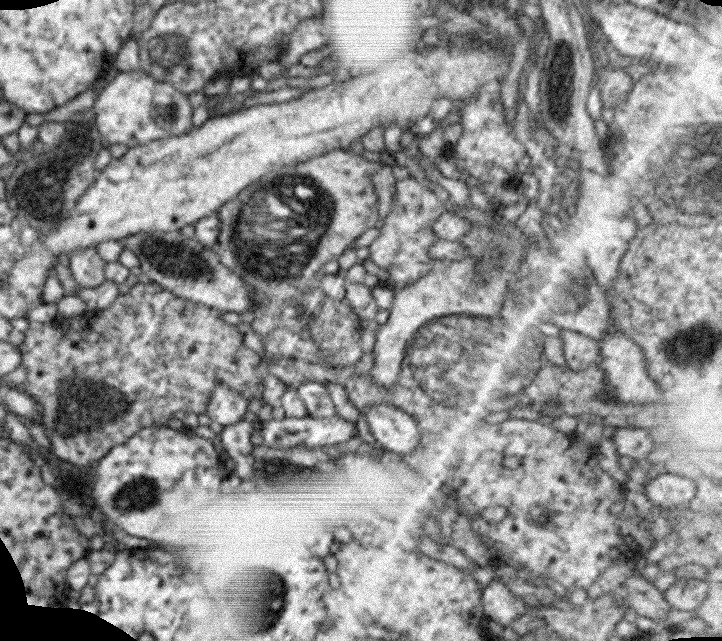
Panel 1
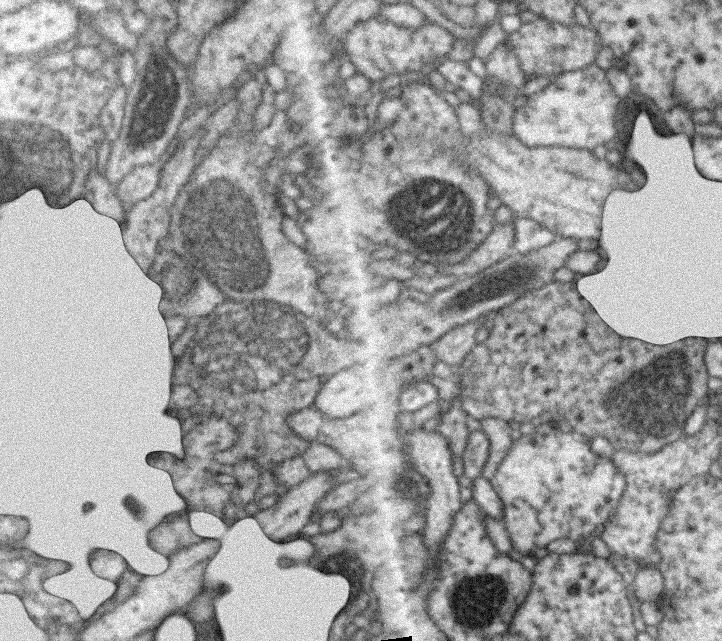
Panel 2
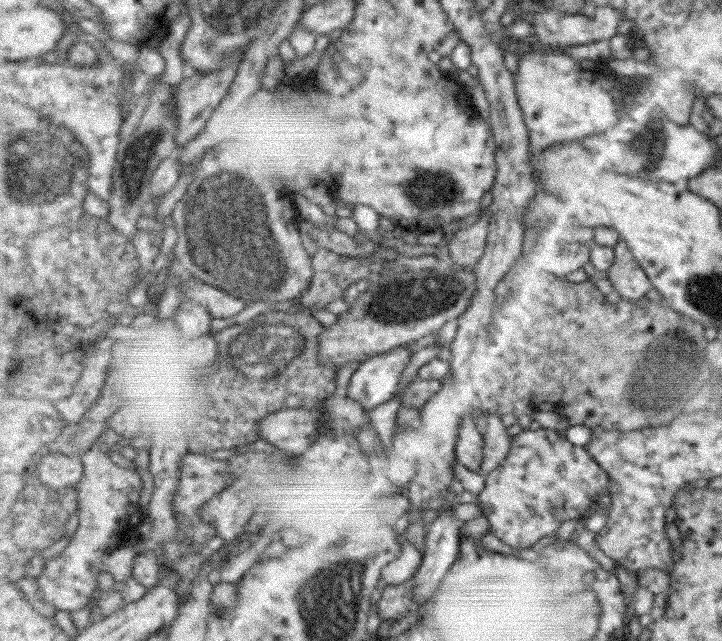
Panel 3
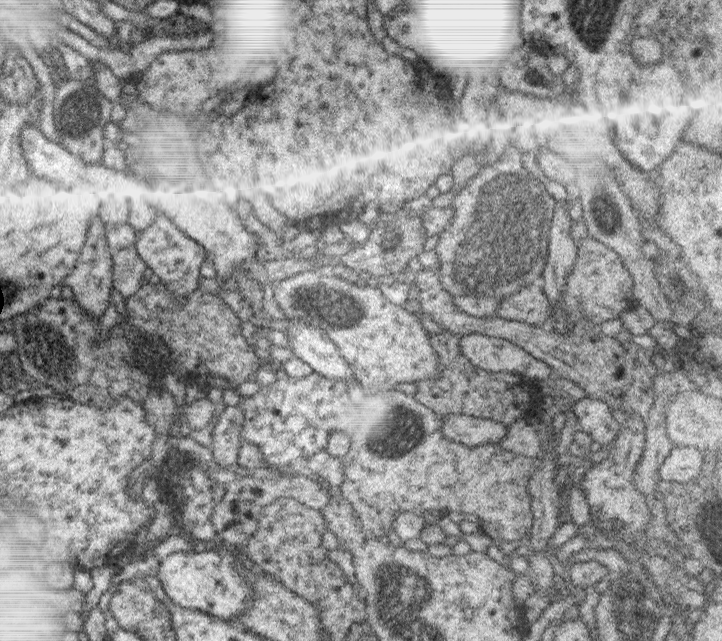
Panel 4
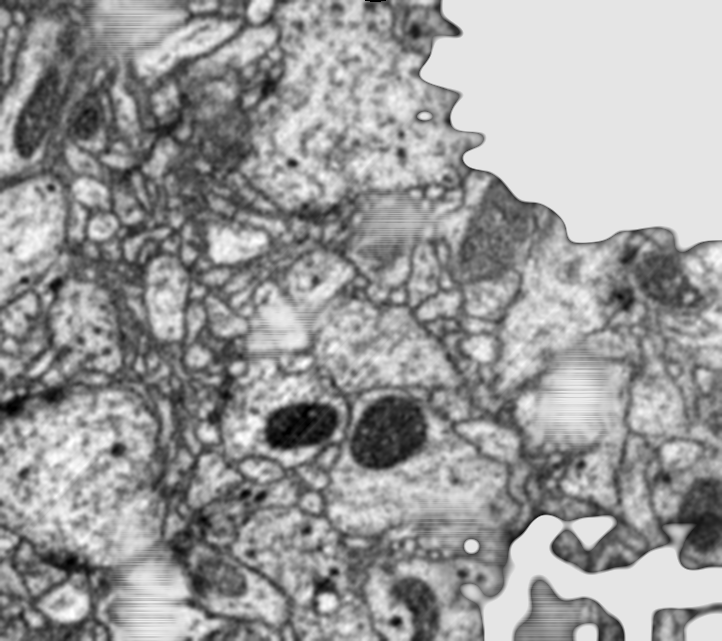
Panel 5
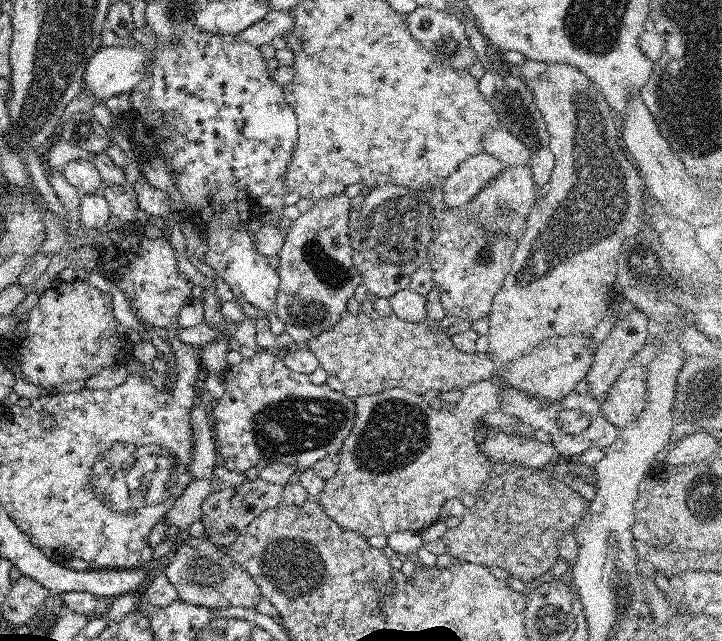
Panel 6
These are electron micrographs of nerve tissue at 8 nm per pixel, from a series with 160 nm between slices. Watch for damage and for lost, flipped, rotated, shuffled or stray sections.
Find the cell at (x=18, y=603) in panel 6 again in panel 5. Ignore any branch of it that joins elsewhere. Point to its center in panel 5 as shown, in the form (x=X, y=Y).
(x=39, y=578)

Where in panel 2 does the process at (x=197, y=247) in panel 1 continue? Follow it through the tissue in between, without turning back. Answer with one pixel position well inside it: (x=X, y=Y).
(x=395, y=330)

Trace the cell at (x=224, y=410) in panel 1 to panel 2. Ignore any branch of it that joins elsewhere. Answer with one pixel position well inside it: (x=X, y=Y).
(x=499, y=432)

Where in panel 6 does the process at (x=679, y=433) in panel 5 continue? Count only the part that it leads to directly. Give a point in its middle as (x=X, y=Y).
(x=623, y=404)

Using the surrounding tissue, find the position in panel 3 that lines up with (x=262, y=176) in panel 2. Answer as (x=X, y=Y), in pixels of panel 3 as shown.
(x=269, y=180)

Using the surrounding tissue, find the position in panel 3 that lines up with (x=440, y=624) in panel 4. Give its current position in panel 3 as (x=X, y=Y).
(x=285, y=631)

